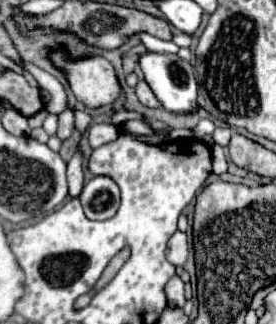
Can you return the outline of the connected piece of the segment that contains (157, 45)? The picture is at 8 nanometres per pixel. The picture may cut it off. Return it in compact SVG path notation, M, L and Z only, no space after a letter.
M137 34L147 50L156 53L176 54L179 47L172 41L162 41L149 34Z

